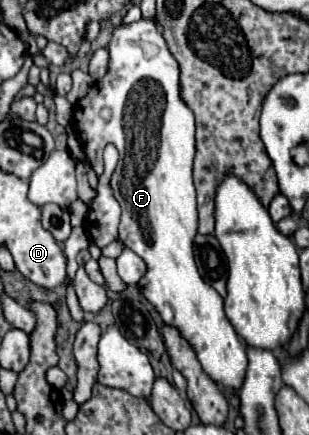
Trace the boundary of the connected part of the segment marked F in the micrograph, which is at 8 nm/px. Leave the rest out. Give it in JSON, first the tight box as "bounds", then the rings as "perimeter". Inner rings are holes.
{"bounds":[73,20,247,392],"perimeter":[[[139,20],[129,26],[117,26],[107,50],[111,54],[107,74],[97,80],[87,96],[81,98],[73,108],[77,134],[85,148],[87,160],[97,176],[103,168],[103,148],[107,144],[115,144],[119,150],[119,164],[115,174],[111,176],[113,196],[119,200],[121,206],[119,240],[135,254],[139,254],[147,264],[147,274],[139,282],[143,286],[143,296],[159,312],[161,320],[167,326],[179,328],[179,334],[191,344],[191,348],[195,348],[203,372],[217,386],[225,386],[237,392],[243,386],[243,376],[247,372],[247,348],[223,312],[223,298],[215,292],[215,288],[203,282],[193,258],[193,238],[197,234],[197,204],[191,176],[195,156],[195,118],[189,106],[179,96],[177,60],[167,50],[167,44],[155,22],[149,20]],[[147,166],[153,166],[149,174]]]}

